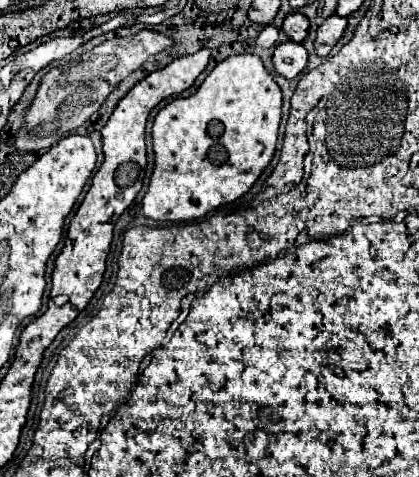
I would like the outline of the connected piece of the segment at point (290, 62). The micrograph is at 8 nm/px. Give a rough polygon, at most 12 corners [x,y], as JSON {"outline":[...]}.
{"outline":[[288,40],[276,46],[272,62],[292,80],[306,68],[308,50]]}

